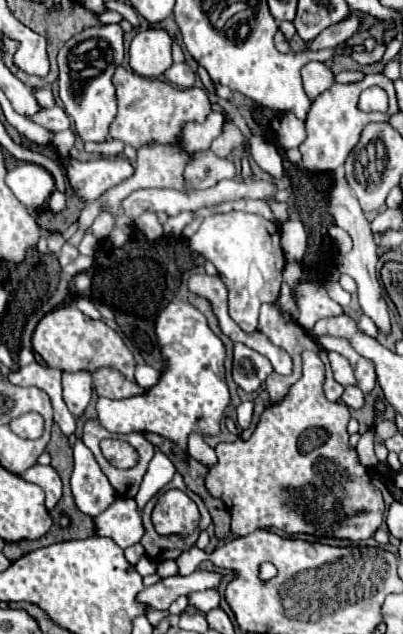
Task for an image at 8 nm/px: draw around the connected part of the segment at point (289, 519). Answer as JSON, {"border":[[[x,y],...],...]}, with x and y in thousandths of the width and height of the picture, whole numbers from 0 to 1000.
{"border":[[[757,552],[752,555],[752,593],[717,612],[712,625],[697,634],[672,637],[667,644],[653,647],[648,662],[643,662],[638,675],[628,678],[623,691],[618,694],[583,694],[583,697],[548,697],[548,700],[538,700],[538,707],[533,707],[538,732],[519,735],[519,744],[509,751],[509,767],[514,767],[514,773],[519,773],[519,779],[529,785],[543,785],[563,798],[563,804],[573,811],[573,839],[578,842],[608,845],[608,842],[618,842],[618,839],[628,839],[638,833],[672,833],[672,836],[707,836],[712,842],[762,839],[762,842],[782,842],[782,845],[836,845],[836,849],[861,849],[861,852],[876,852],[876,855],[896,855],[896,852],[921,849],[931,842],[931,836],[950,826],[950,811],[955,811],[950,782],[926,767],[921,751],[916,751],[916,738],[891,729],[886,710],[866,700],[866,685],[861,685],[866,644],[856,637],[816,634],[806,628],[806,618],[801,618],[801,603],[806,603],[806,577],[801,577],[797,565],[782,555]]]}

